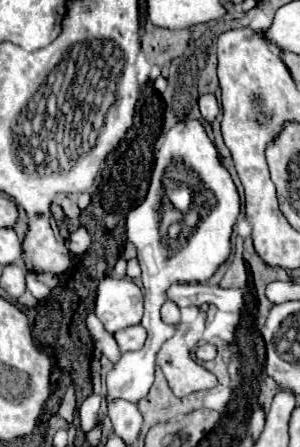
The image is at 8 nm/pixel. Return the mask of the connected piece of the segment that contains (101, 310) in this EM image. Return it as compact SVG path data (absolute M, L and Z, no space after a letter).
M113 274L103 276L99 282L99 288L97 288L95 314L109 332L117 332L125 326L139 324L143 318L143 292L141 292L141 288L131 278L115 278Z

